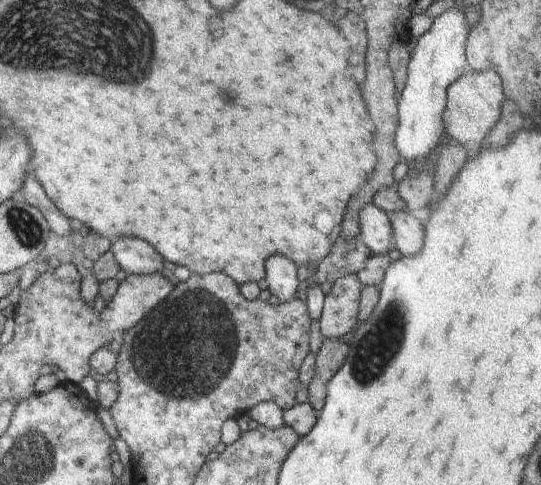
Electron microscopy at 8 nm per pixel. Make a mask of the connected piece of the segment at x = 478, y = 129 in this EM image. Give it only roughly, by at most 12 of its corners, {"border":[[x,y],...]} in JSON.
{"border":[[495,70],[468,71],[447,88],[445,131],[471,149],[499,119]]}

